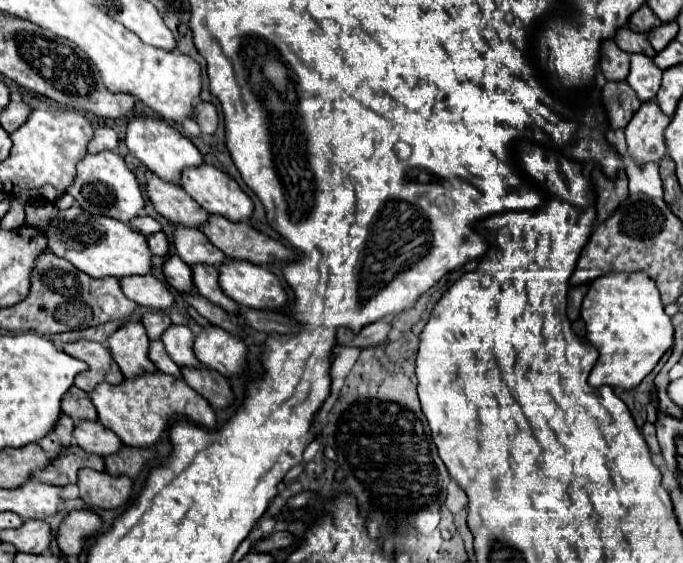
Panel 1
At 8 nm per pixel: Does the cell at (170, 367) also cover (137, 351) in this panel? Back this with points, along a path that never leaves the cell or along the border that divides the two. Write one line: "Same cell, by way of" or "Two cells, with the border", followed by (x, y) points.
Two cells, with the border (150, 341), (148, 355), (151, 359), (151, 362), (153, 362), (155, 368), (158, 371)

